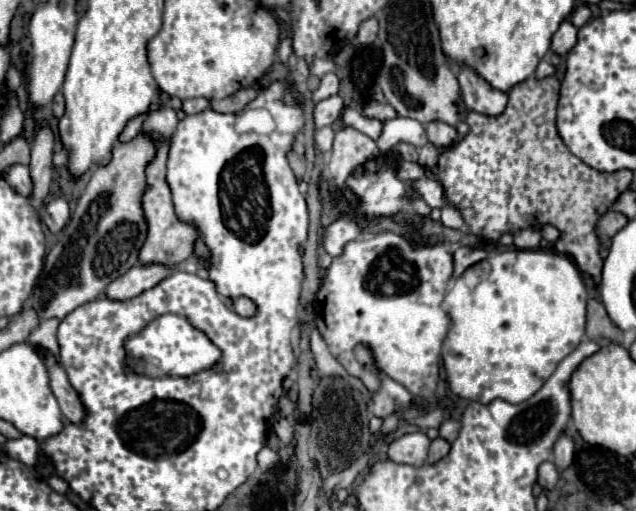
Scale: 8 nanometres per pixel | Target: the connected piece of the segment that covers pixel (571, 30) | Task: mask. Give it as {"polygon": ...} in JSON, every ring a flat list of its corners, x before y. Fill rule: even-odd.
{"polygon":[[563,22,561,28,553,34,551,40,551,50,559,56,565,56,569,52,569,48,573,48,573,44,577,42,577,28,571,22]]}

